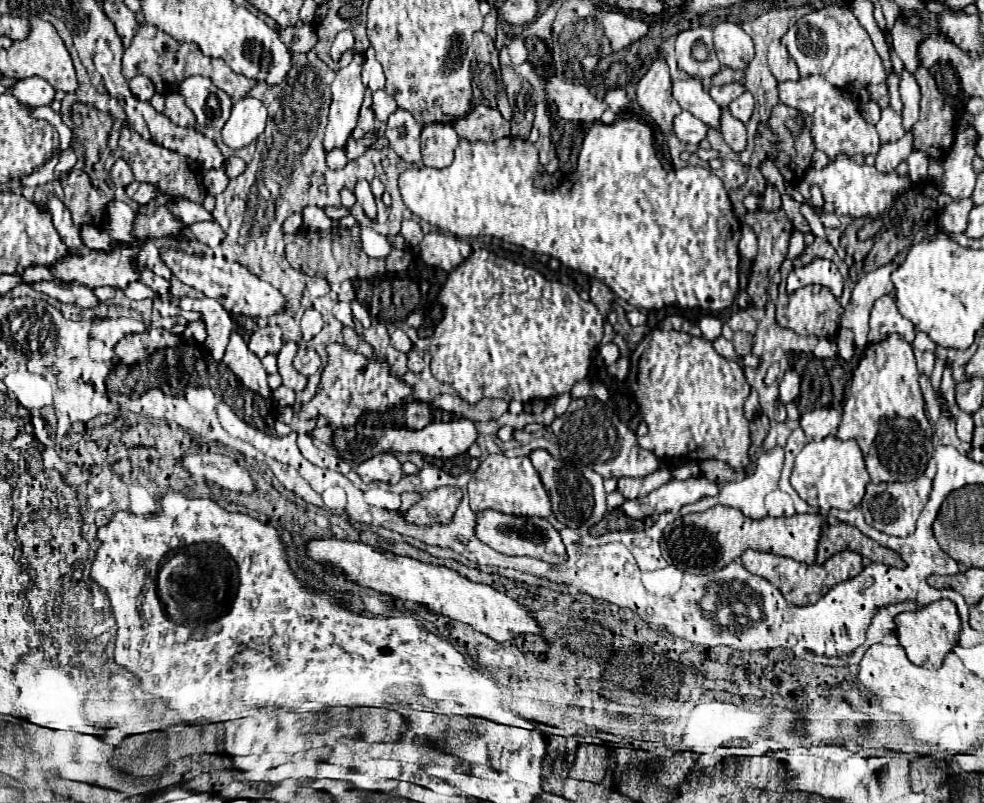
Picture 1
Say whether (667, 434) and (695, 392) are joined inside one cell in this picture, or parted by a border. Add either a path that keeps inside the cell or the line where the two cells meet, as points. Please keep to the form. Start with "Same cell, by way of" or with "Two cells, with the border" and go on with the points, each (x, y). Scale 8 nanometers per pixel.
Same cell, by way of (690, 416)

